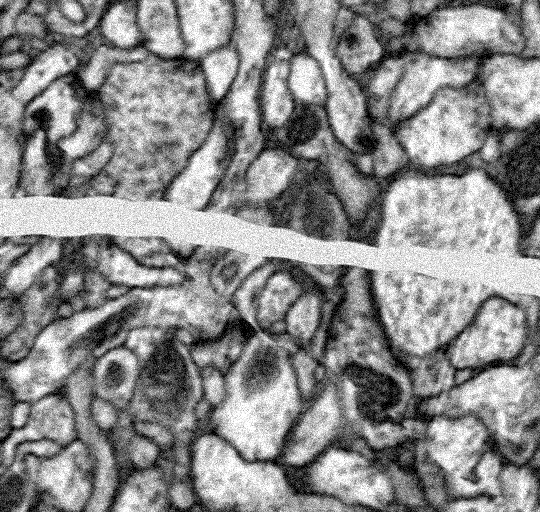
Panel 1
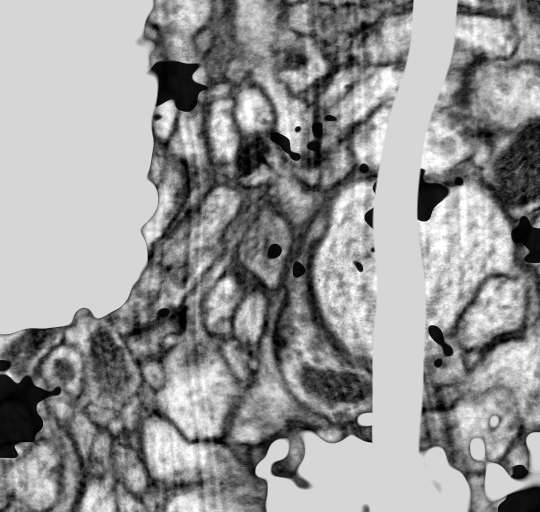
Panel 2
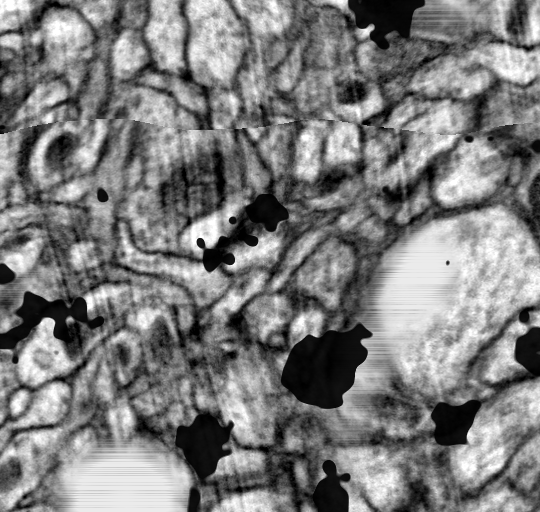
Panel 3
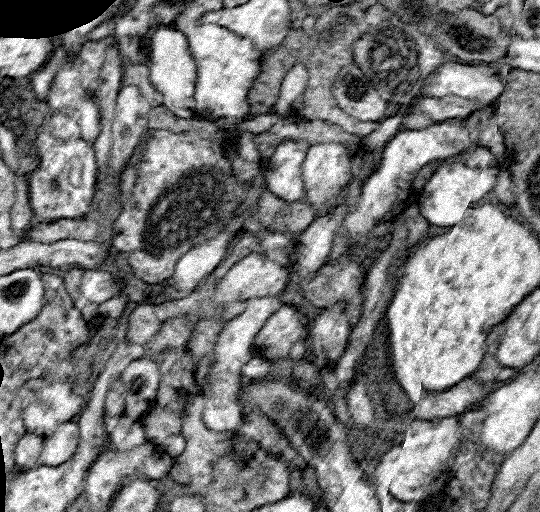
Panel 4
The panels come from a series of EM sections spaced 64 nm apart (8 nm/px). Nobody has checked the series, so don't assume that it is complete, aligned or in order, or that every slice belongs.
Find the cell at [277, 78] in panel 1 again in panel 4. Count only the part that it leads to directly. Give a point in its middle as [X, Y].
[284, 179]

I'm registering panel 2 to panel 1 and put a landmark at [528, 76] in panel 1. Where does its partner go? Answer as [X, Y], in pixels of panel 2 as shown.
[520, 79]

